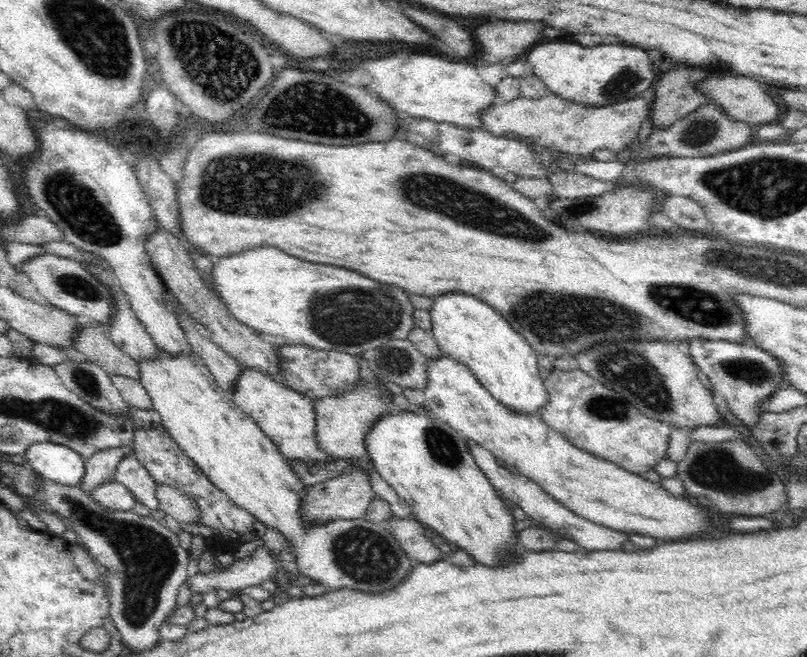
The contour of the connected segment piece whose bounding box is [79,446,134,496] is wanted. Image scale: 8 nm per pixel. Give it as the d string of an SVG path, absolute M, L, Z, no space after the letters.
M132 446L108 448L84 458L85 473L79 487L90 496L94 488L114 479L119 460L126 455L134 455Z

